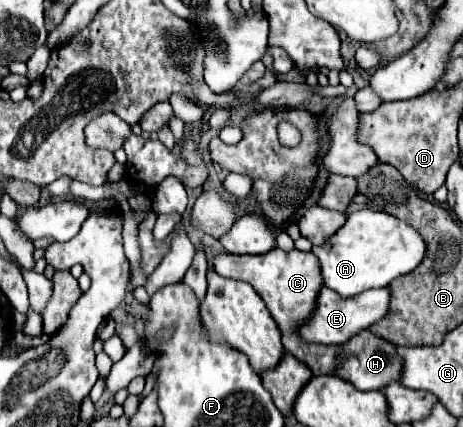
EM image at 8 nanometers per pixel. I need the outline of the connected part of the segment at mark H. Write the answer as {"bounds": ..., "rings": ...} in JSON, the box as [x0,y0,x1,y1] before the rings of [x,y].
{"bounds":[336,330,402,390],"rings":[[[370,330],[360,332],[356,338],[350,338],[344,344],[344,352],[348,354],[344,366],[340,366],[340,370],[336,370],[336,376],[352,382],[358,390],[380,390],[392,382],[400,382],[402,376],[402,360],[398,360],[396,354],[396,344],[376,336]]]}

